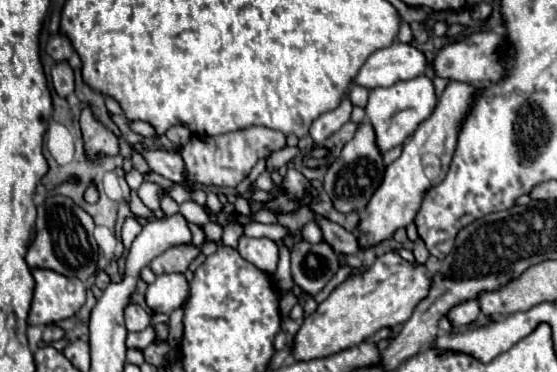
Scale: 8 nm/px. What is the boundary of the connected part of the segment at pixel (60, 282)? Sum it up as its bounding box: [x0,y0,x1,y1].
[29,268,85,324]

